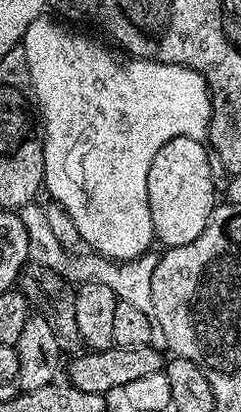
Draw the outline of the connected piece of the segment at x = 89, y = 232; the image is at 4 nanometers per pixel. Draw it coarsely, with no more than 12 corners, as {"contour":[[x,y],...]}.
{"contour":[[55,17],[23,48],[47,197],[104,258],[153,245],[146,180],[204,142],[196,70]]}

